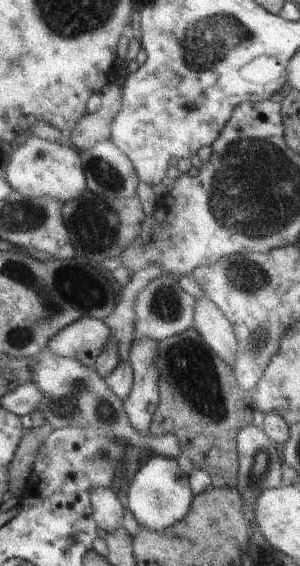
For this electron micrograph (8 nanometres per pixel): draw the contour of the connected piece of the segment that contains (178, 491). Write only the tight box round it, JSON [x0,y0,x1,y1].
[126,455,194,532]

